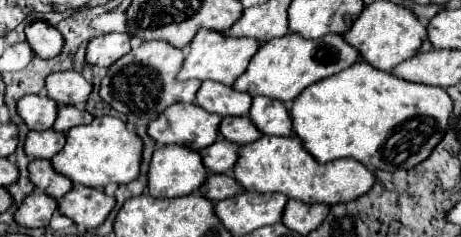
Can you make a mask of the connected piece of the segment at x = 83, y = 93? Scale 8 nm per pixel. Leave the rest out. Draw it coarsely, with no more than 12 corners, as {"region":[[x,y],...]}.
{"region":[[77,71],[51,73],[47,97],[55,103],[81,107],[91,83]]}

